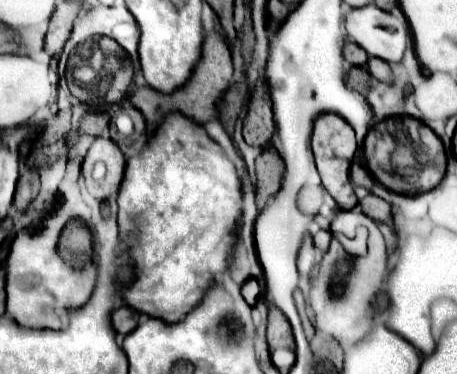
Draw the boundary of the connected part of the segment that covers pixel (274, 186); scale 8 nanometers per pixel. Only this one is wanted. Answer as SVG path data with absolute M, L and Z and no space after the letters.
M268 146L258 158L256 158L256 204L258 210L262 210L272 194L276 194L282 186L282 172L284 172L284 162L278 156L278 152Z

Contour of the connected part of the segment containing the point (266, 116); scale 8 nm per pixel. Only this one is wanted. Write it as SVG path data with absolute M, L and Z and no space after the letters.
M260 82L252 94L248 116L244 120L244 140L248 146L266 148L274 134L272 102L264 82Z

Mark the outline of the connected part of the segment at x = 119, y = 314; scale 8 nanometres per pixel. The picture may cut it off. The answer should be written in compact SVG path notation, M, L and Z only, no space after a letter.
M120 306L120 308L112 310L110 320L112 320L112 328L118 334L126 336L126 334L132 332L132 328L136 328L136 324L138 324L138 312L130 310L128 306Z

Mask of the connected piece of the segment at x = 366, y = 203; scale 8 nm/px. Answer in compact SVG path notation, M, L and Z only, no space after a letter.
M368 192L366 198L360 202L362 206L362 212L378 222L390 222L392 220L392 214L390 214L390 204L386 200L382 200L380 196Z

